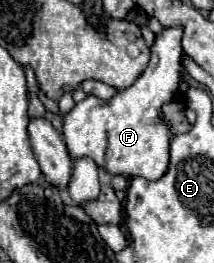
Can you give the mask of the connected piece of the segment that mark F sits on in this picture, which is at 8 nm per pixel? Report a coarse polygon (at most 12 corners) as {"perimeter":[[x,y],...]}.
{"perimeter":[[182,28],[110,102],[64,114],[72,160],[158,180],[172,134],[160,106],[180,84]]}

